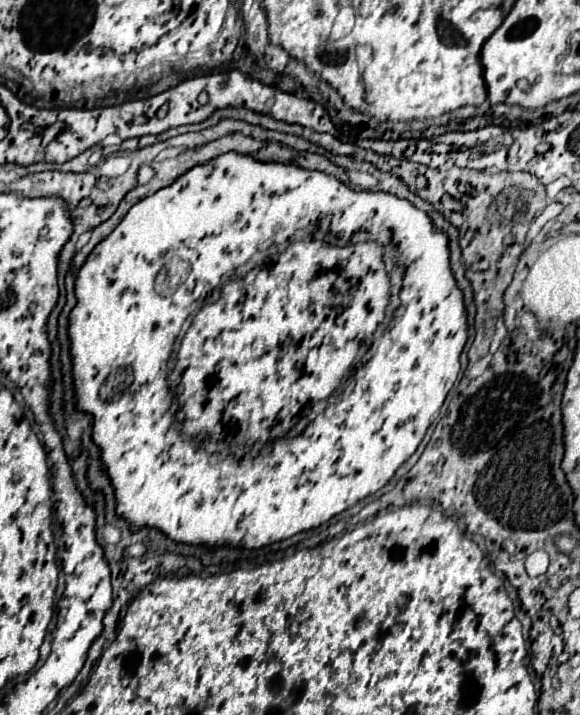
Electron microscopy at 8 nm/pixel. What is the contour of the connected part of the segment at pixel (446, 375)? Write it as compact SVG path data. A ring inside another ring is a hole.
M224 153L222 157L216 157L214 161L210 161L210 165L198 165L190 169L190 173L178 177L166 189L160 189L154 195L138 201L126 213L122 223L110 233L110 237L106 237L94 249L94 253L88 257L88 261L76 275L76 297L78 297L76 309L70 313L70 343L72 343L70 351L74 361L74 385L78 389L78 405L82 405L86 413L94 413L94 441L98 441L102 449L102 461L108 465L108 475L116 489L116 499L118 499L116 511L124 519L128 519L132 529L156 527L164 531L170 539L180 543L192 543L192 545L204 543L204 545L260 549L264 545L288 539L300 531L314 529L330 521L334 515L342 513L344 509L356 505L370 493L376 493L392 479L396 469L416 451L416 447L424 439L428 427L432 425L434 415L442 407L448 391L452 389L458 377L460 353L468 339L462 291L458 289L448 263L448 237L434 229L428 215L414 209L414 205L409 201L398 199L390 193L352 191L342 181L326 173L322 175L318 171L294 169L294 165L262 165L260 161L250 161L250 157L238 157L238 153ZM310 225L320 225L324 233L336 235L340 239L340 245L348 243L348 247L334 247L318 239L300 239L300 241L292 239L298 231L304 231ZM360 231L368 231L372 235L389 234L389 243L398 246L398 255L394 258L394 264L404 269L404 277L402 277L402 291L398 295L400 305L394 309L390 323L386 325L382 337L376 339L372 347L366 349L364 355L358 359L358 349L362 341L366 341L376 331L378 323L384 323L384 311L390 295L390 283L382 263L384 251L376 243L352 243L356 233ZM272 245L286 247L286 249L282 253L270 255L270 259L256 271L244 273L242 281L238 279L224 281L228 275L236 273L236 269L244 267L252 259L252 255L268 251ZM172 257L180 257L182 261L190 263L188 283L180 285L170 295L158 295L156 291L158 273L154 269L158 269L160 265L166 265ZM220 285L224 287L224 295L220 297L220 301L208 299L210 293ZM192 315L194 315L192 327L188 329L186 335L180 335L186 317L192 317ZM174 353L178 355L178 367L182 369L182 381L178 387L170 387L170 381L168 381L170 377L168 363L174 359ZM316 401L326 401L326 405L340 405L340 407L324 407L310 423L302 427L304 423L302 411L306 409L306 405L312 405ZM224 419L238 419L236 435L234 439L230 439L232 445L238 447L242 443L264 443L260 445L256 455L252 455L251 450L245 451L244 455L230 451L200 452L195 450L195 444L190 439L186 439L186 435L196 437L196 441L204 441L204 439L212 441L220 437L220 433L224 431Z

